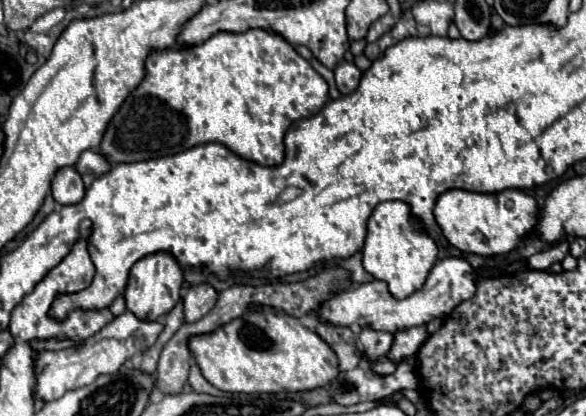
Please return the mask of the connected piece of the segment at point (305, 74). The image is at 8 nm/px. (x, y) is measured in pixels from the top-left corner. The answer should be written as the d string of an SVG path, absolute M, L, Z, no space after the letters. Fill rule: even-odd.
M250 28L250 30L238 32L238 34L234 34L234 32L218 32L218 34L210 36L206 42L196 44L196 46L186 46L182 50L164 48L164 50L150 52L150 56L146 60L146 76L140 82L140 86L124 100L122 108L110 120L108 130L104 134L104 140L100 144L100 152L106 154L110 158L110 162L120 164L120 162L140 162L140 160L150 160L150 158L178 154L178 152L184 152L184 150L194 148L198 144L206 144L206 142L220 142L226 148L230 148L234 154L238 154L238 156L242 156L242 158L246 158L250 162L256 162L256 164L262 164L262 166L276 166L276 164L282 164L282 160L284 160L284 132L288 130L288 126L294 120L314 116L326 102L328 102L328 84L324 84L324 78L280 34L272 34L272 32L260 30L260 28Z

